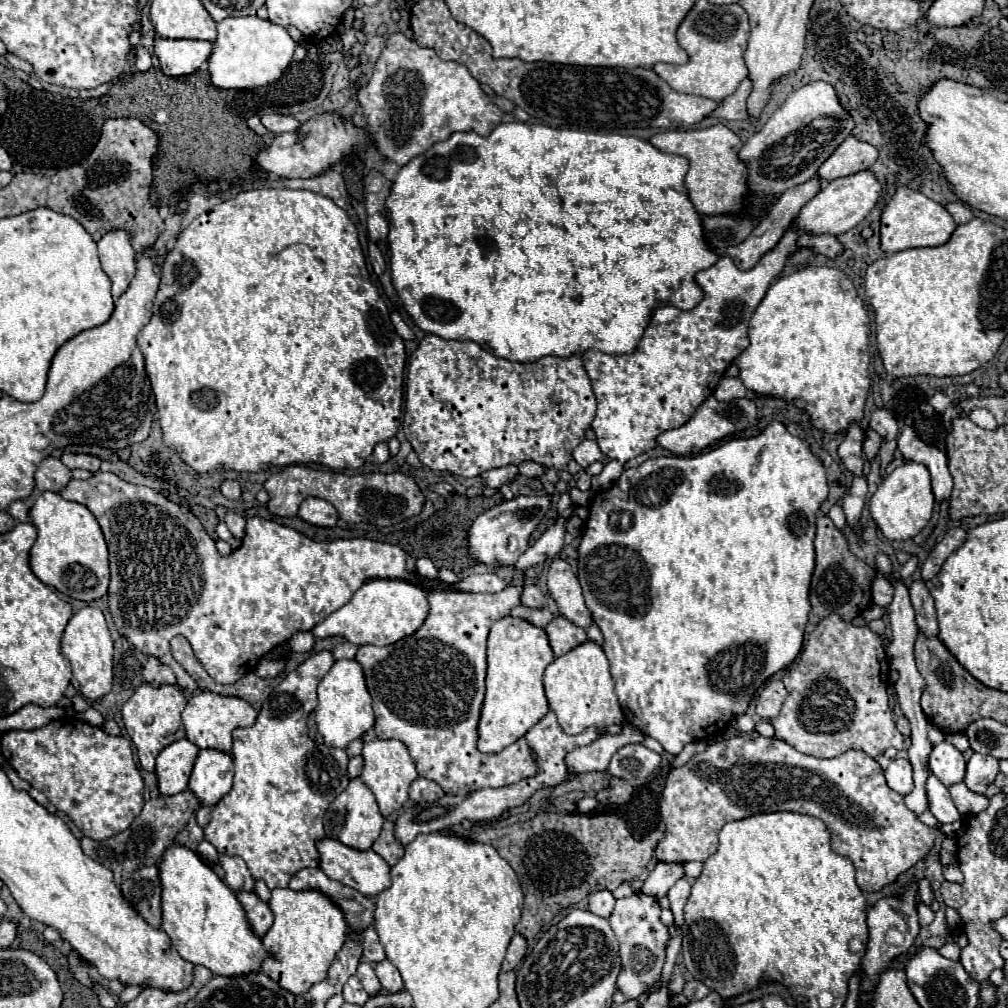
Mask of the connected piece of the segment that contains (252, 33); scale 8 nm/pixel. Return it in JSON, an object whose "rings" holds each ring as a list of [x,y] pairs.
{"rings":[[[229,17],[217,25],[217,39],[209,57],[211,83],[219,89],[253,89],[277,81],[289,67],[297,43],[291,39],[287,29],[261,19],[251,17]]]}

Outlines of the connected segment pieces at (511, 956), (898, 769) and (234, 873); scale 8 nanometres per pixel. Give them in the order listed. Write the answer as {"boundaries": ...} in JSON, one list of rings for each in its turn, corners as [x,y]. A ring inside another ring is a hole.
{"boundaries":[[[[515,933],[515,937],[511,939],[509,943],[509,949],[507,949],[507,957],[503,961],[503,971],[511,971],[527,953],[527,941],[523,935]]],[[[891,761],[885,769],[887,785],[899,795],[907,795],[913,791],[913,767],[909,761]]],[[[219,855],[221,867],[225,869],[225,883],[235,891],[253,891],[253,877],[249,875],[249,869],[245,867],[243,859],[229,857],[229,855]]]]}

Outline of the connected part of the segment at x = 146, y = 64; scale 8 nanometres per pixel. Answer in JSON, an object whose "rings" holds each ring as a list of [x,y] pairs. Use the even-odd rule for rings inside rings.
{"rings":[[[137,47],[137,55],[135,55],[135,67],[139,71],[147,71],[151,67],[151,53],[145,47]]]}

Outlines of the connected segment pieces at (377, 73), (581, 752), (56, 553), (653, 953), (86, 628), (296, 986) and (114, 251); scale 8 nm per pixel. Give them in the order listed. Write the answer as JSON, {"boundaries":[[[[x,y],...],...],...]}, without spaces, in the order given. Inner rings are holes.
{"boundaries":[[[[393,33],[385,39],[385,47],[375,61],[373,75],[369,83],[359,89],[357,101],[363,109],[363,117],[375,149],[387,161],[393,161],[401,167],[427,151],[433,143],[447,139],[453,131],[475,131],[479,135],[489,135],[489,131],[493,131],[493,127],[503,119],[503,111],[481,91],[479,81],[467,71],[465,65],[439,59],[431,47],[421,47],[403,33]]],[[[625,723],[621,735],[603,733],[591,745],[585,745],[585,747],[569,753],[565,763],[567,763],[569,771],[577,773],[577,775],[587,773],[587,771],[603,771],[609,767],[609,761],[617,749],[621,749],[629,743],[641,743],[641,741],[643,741],[643,733],[637,727],[633,727],[631,723]]],[[[45,491],[29,511],[31,523],[37,529],[37,541],[29,551],[31,571],[49,587],[81,599],[95,601],[107,595],[109,587],[109,553],[101,527],[93,513],[81,505],[63,499],[59,493]]],[[[633,893],[631,897],[619,899],[609,917],[609,925],[615,931],[621,945],[621,973],[617,977],[617,989],[627,999],[639,999],[649,987],[661,983],[661,969],[665,963],[665,947],[669,943],[669,929],[659,919],[661,907],[655,897],[645,893]]],[[[83,607],[79,609],[67,623],[63,639],[61,639],[61,653],[71,663],[73,669],[73,687],[79,695],[87,699],[99,699],[111,691],[113,685],[113,641],[107,629],[107,621],[97,607]]],[[[273,889],[269,907],[275,921],[263,937],[267,957],[263,959],[261,969],[293,995],[307,993],[315,983],[327,979],[327,971],[345,943],[347,923],[341,911],[319,891]]],[[[109,231],[101,237],[99,259],[103,271],[113,283],[113,299],[119,299],[129,287],[129,281],[135,275],[135,251],[129,243],[127,231]]]]}

